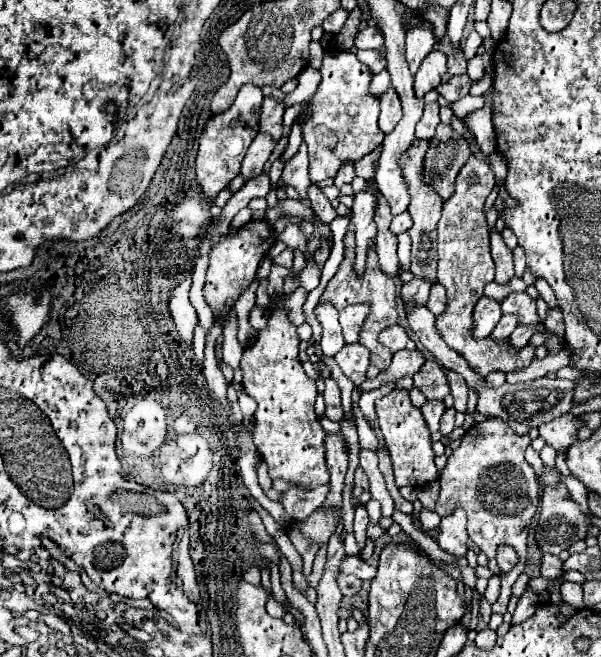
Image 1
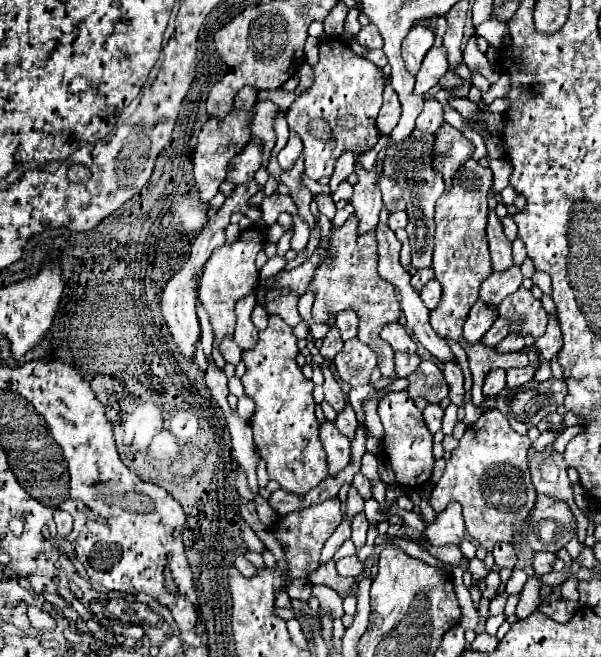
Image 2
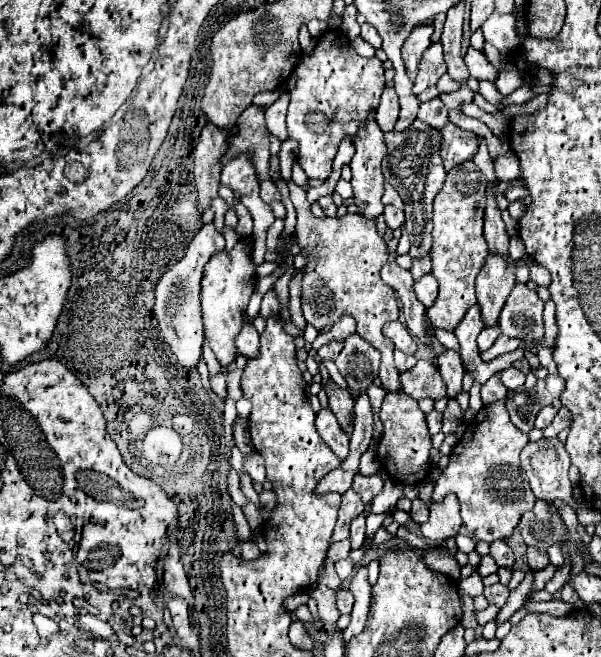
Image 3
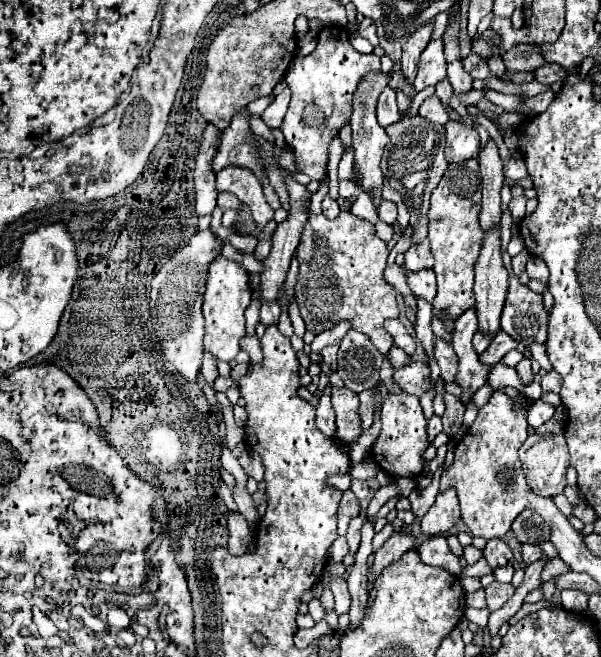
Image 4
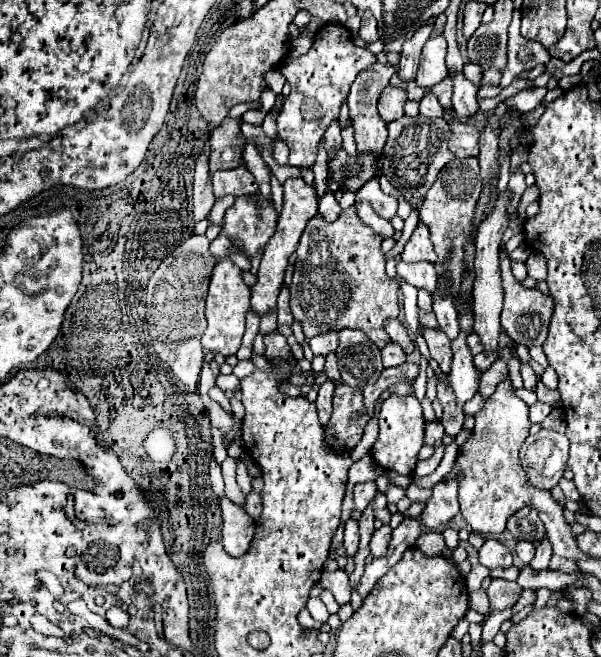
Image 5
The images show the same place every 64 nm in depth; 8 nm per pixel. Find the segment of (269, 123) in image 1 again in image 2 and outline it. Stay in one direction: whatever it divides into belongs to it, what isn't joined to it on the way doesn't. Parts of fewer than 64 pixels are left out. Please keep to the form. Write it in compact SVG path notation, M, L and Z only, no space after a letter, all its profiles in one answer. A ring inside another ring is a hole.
M258 102L252 110L252 140L260 140L264 144L264 160L262 166L268 166L270 152L276 144L276 134L272 130L272 120L278 112L278 106L272 102Z

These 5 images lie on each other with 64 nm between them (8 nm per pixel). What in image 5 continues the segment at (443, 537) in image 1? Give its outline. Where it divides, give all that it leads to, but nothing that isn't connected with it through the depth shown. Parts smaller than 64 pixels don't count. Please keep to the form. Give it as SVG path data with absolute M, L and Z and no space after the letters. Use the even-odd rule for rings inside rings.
M454 476L450 480L442 480L432 486L432 496L420 516L422 524L430 530L446 526L450 518L458 514L458 484L460 476Z

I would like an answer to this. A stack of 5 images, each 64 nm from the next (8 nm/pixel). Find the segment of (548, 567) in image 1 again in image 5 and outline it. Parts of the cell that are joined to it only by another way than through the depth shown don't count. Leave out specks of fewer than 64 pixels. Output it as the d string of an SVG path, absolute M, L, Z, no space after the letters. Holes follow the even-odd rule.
M526 540L516 542L516 554L518 554L518 558L524 564L530 564L530 560L534 558L534 544L532 542L526 542Z

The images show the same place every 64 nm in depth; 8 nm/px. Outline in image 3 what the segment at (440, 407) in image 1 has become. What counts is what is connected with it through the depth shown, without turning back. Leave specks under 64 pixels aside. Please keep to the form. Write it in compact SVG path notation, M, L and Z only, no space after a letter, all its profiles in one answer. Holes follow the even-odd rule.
M432 410L426 416L426 422L428 422L428 428L430 428L430 436L434 436L434 434L438 434L442 430L442 414L438 414L436 410Z

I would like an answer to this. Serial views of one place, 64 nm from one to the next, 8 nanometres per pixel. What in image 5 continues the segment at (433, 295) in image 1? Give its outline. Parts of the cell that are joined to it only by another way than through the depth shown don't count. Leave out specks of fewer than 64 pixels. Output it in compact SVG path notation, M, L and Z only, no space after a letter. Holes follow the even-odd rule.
M398 262L396 268L398 268L398 274L400 274L406 282L414 284L416 288L426 288L430 294L434 292L438 274L436 274L436 268L434 268L432 262L418 262L418 264Z

